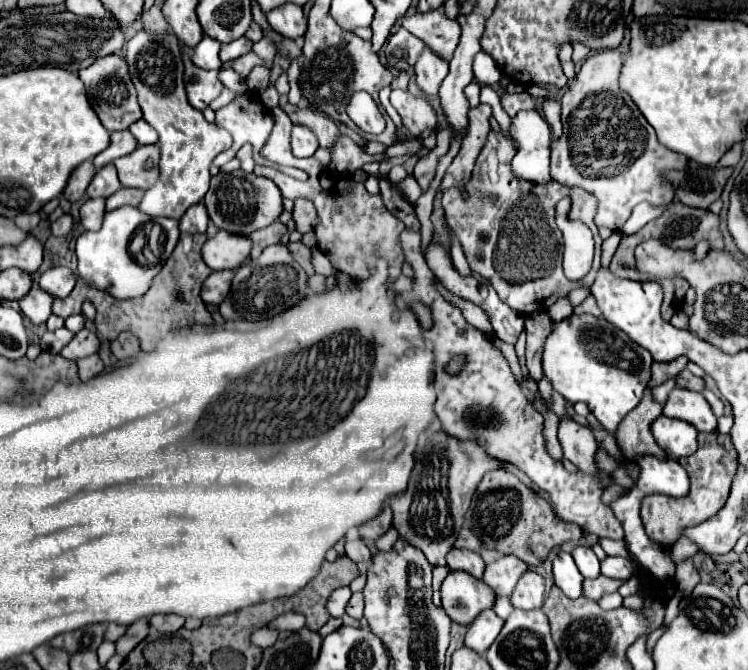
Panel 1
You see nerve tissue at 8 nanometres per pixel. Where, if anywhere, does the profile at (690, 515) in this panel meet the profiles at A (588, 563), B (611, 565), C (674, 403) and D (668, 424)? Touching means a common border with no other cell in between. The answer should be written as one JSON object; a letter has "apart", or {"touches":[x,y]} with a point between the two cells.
{"A":"apart","B":"apart","C":{"touches":[707,432]},"D":{"touches":[694,451]}}

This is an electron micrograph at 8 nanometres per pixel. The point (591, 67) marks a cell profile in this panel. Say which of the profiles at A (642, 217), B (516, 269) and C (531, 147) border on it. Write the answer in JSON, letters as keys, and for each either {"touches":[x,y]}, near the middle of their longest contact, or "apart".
{"A":{"touches":[637,204]},"B":{"touches":[562,183]},"C":{"touches":[549,159]}}

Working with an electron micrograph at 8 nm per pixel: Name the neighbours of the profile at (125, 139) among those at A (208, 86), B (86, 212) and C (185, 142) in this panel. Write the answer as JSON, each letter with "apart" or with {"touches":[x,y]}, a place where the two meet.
{"A":"apart","B":"apart","C":"apart"}

